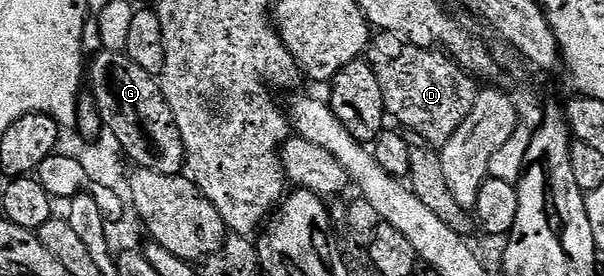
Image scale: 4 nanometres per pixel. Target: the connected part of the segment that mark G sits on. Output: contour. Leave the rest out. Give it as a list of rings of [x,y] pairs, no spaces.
[[[103,50],[92,58],[87,77],[103,126],[117,136],[124,156],[140,169],[178,176],[186,162],[184,141],[156,76],[137,66],[126,54]]]

